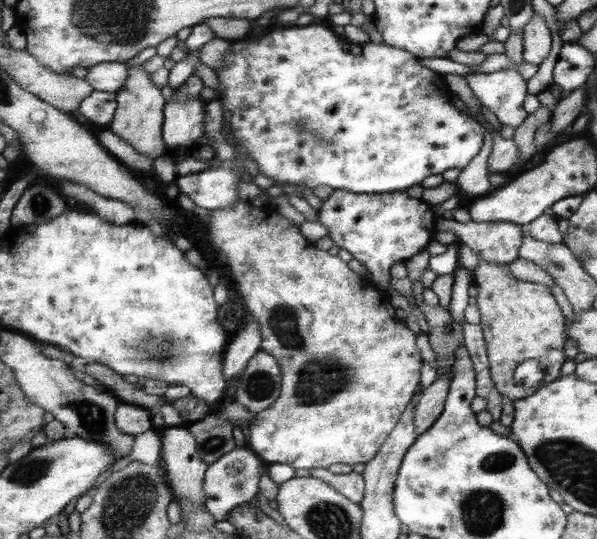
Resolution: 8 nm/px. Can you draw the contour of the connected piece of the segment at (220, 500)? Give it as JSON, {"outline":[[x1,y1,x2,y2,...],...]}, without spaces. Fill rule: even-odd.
{"outline":[[245,446,236,447,233,451,222,455,215,463,208,465,204,473,204,491,208,495,208,501,205,504,207,511,213,514,216,521,225,520,227,513,235,506,251,502,258,495,261,467,266,469,267,463]]}

